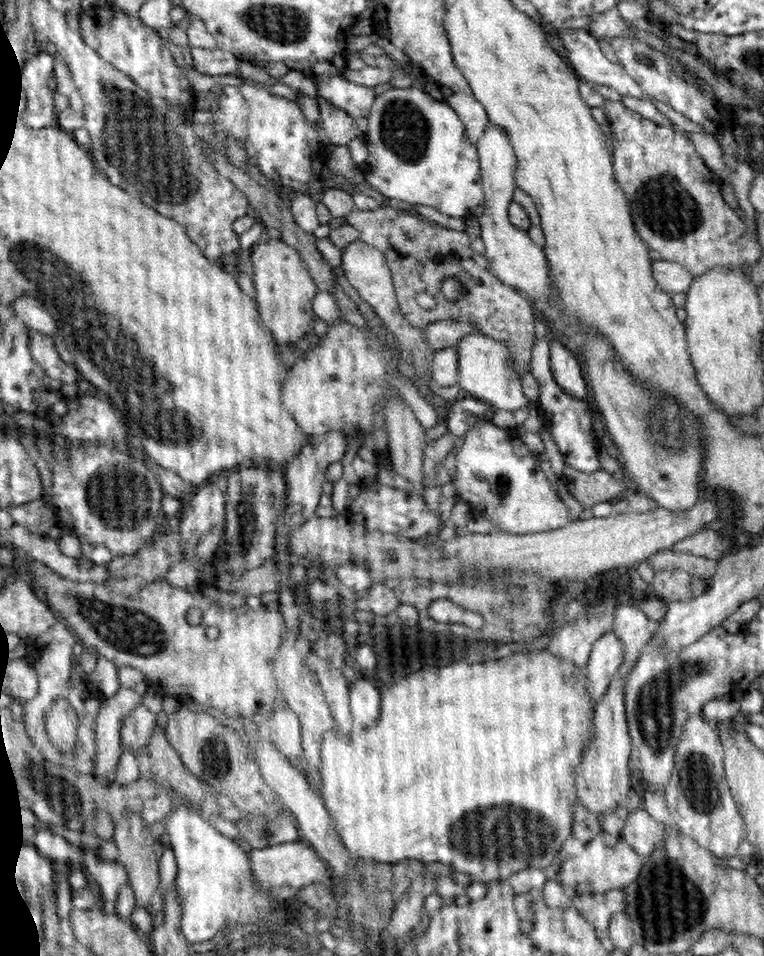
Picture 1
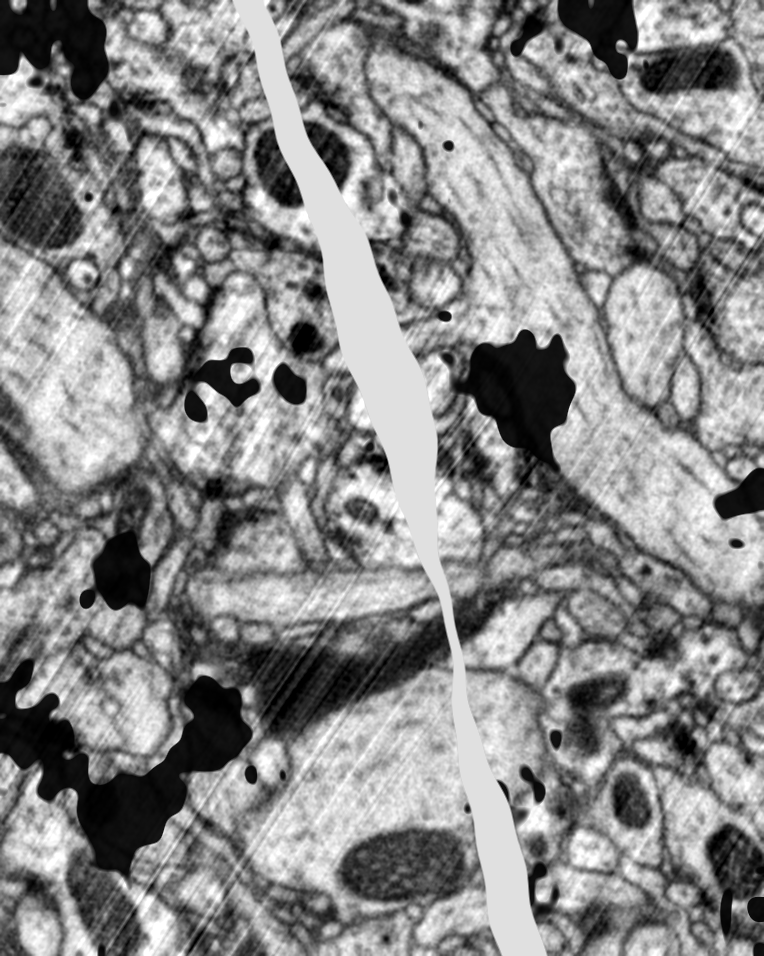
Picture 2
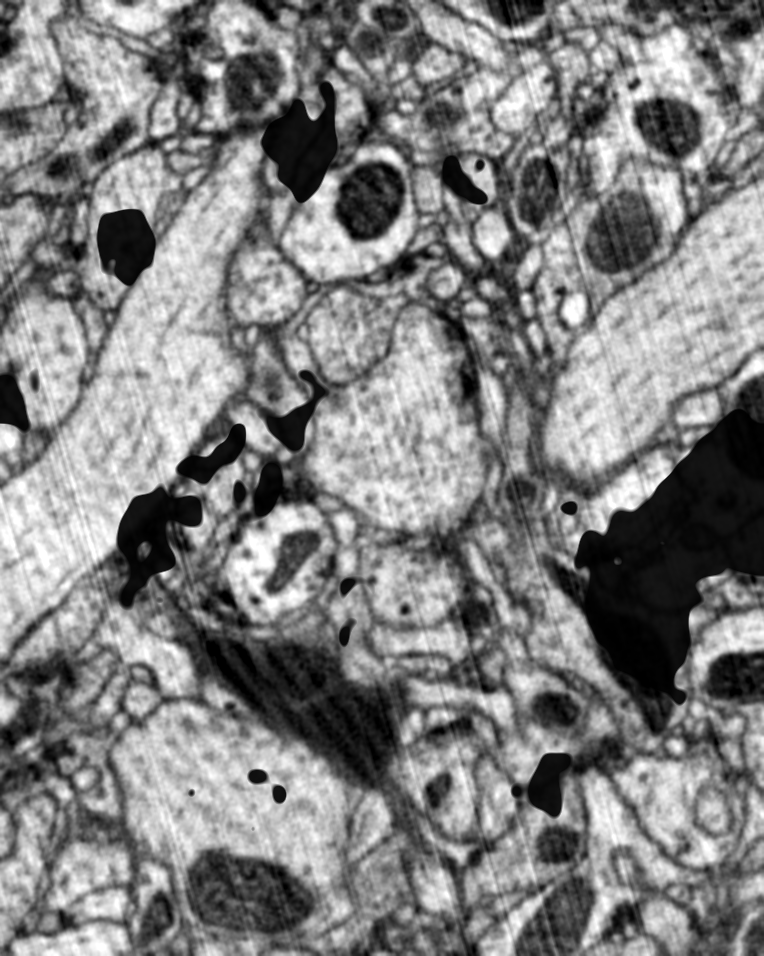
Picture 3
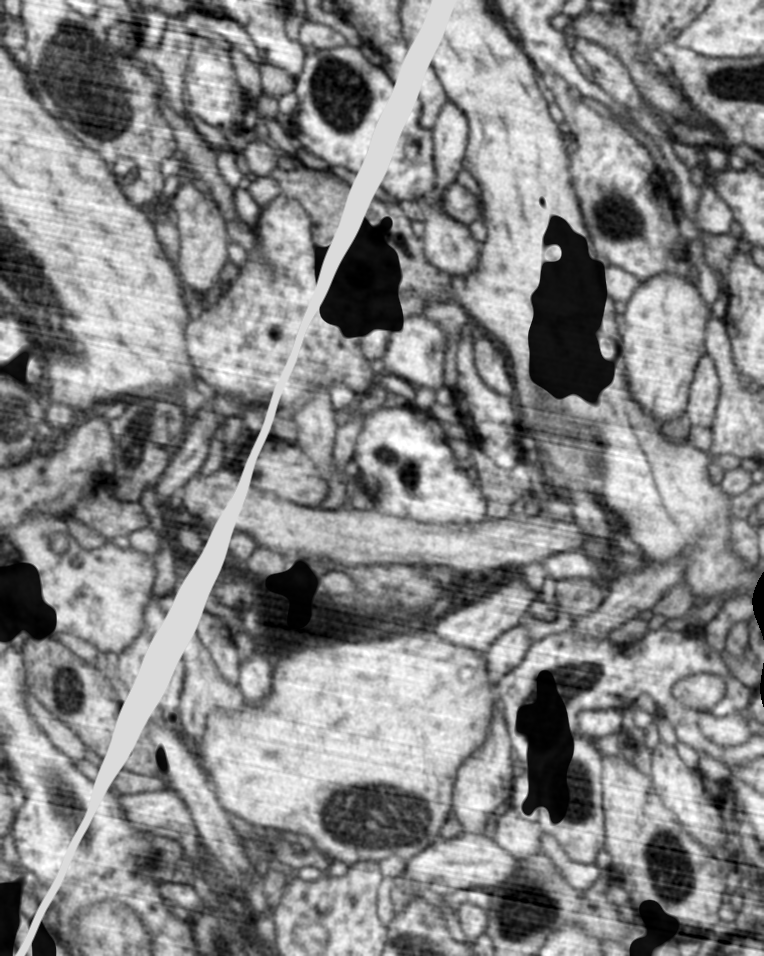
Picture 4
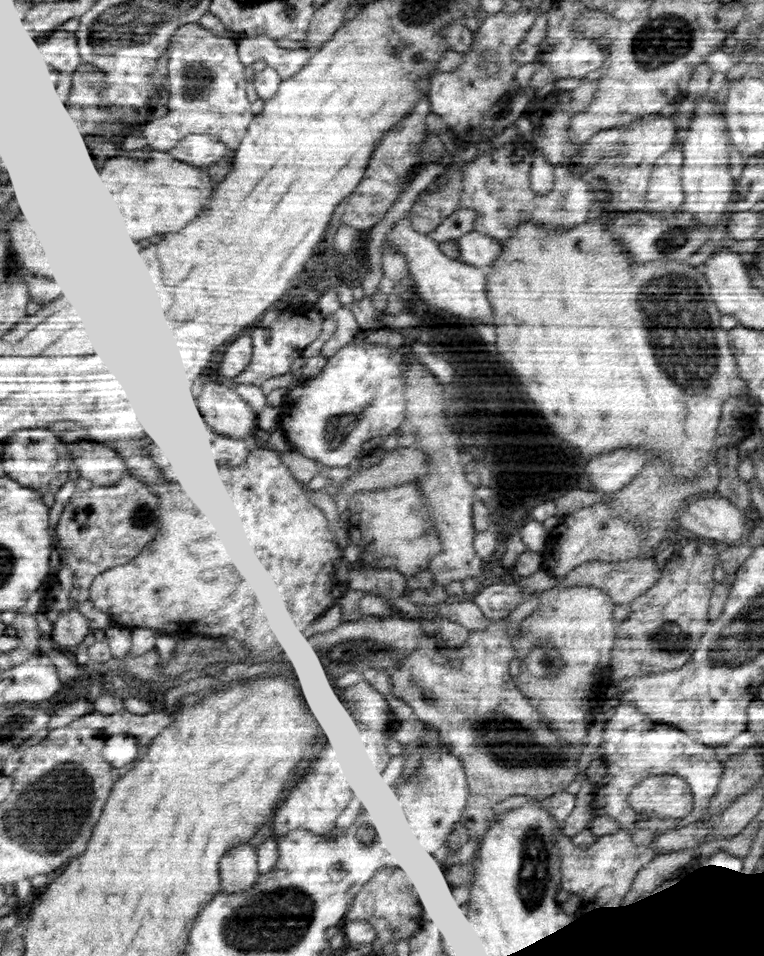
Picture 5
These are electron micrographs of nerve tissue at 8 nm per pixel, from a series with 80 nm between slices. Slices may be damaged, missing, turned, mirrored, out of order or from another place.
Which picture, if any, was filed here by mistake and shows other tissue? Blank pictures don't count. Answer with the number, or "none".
none

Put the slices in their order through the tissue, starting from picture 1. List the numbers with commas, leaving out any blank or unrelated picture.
1, 4, 2, 5, 3

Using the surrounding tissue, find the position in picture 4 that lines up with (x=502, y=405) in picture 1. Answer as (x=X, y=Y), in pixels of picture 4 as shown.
(x=422, y=388)

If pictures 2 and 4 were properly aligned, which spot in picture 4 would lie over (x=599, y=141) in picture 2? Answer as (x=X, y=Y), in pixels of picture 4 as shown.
(x=652, y=137)

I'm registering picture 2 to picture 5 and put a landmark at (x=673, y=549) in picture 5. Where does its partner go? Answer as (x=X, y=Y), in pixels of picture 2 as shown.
(x=192, y=827)

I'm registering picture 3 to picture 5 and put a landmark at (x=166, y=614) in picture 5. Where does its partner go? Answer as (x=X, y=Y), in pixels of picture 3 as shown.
(x=446, y=371)

